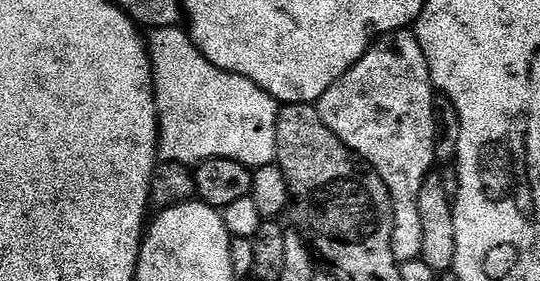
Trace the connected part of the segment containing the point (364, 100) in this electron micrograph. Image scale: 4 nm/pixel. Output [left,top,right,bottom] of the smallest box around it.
[316,30,438,264]

